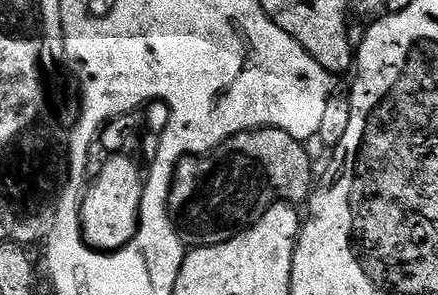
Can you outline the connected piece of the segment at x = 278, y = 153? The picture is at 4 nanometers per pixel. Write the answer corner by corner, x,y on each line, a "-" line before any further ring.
248,129
245,133
240,133
234,137
226,139
221,148
216,150
212,155
205,156
205,163
193,163
193,167
187,173
187,179
181,179
183,183
187,183
187,197
183,201
183,213
187,219
187,233
181,237
182,242
186,246
202,249
208,245
218,245
219,243
227,243
235,235
239,235
244,229
250,229
263,214
269,210
272,205
278,203
301,203
308,202
315,188
315,173
313,177
314,158
309,156
309,150
302,142
297,141
291,135
287,135
287,131
279,131
278,129

